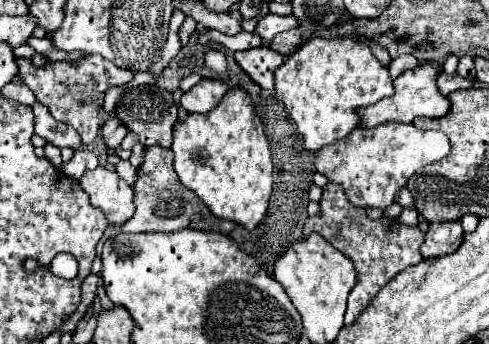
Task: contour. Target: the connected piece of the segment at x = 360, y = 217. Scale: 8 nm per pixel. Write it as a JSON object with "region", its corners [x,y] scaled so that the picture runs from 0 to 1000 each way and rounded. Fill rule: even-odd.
{"region":[[[673,532],[661,549],[652,596],[656,596],[656,625],[628,637],[620,689],[628,689],[636,672],[648,672],[681,718],[689,718],[697,735],[706,735],[706,747],[722,759],[730,788],[730,828],[714,852],[714,887],[706,910],[706,939],[722,939],[751,898],[751,887],[767,869],[767,858],[779,846],[787,823],[796,823],[812,794],[820,794],[820,782],[845,776],[865,759],[857,735],[857,718],[865,706],[865,677],[853,660],[816,654],[812,637],[759,642],[742,608],[722,608],[722,596],[714,596],[714,578],[706,573],[701,549],[685,532]]]}

